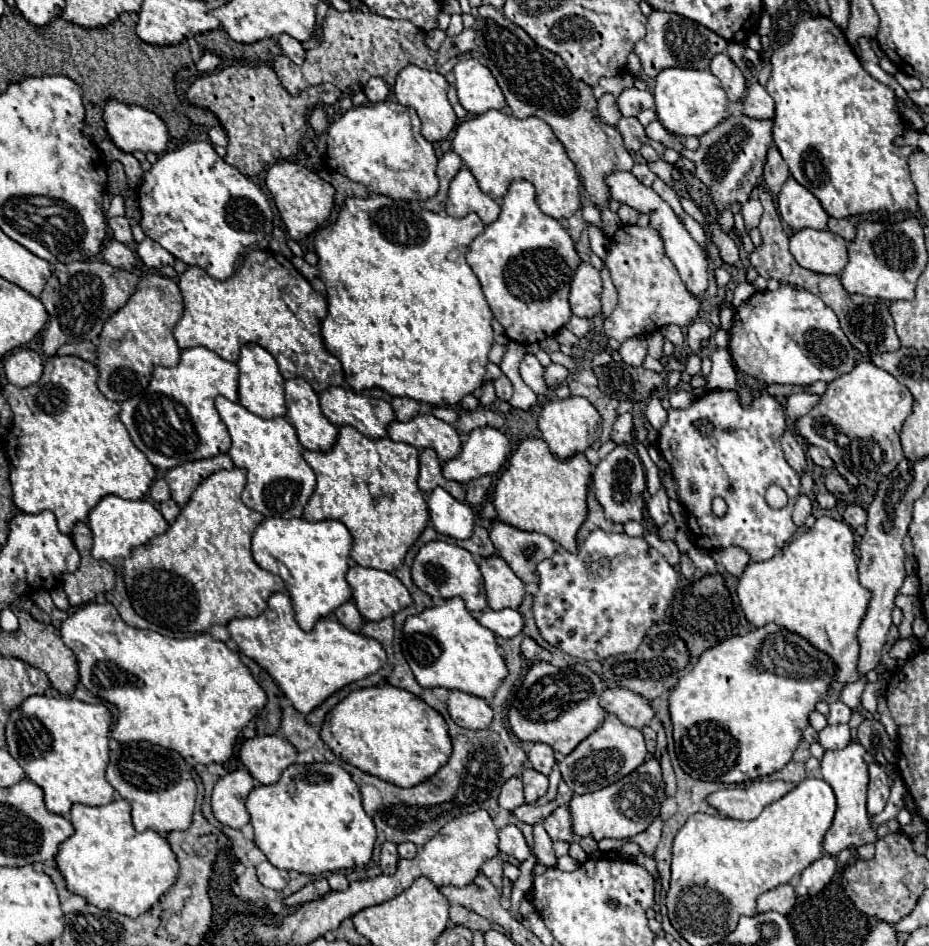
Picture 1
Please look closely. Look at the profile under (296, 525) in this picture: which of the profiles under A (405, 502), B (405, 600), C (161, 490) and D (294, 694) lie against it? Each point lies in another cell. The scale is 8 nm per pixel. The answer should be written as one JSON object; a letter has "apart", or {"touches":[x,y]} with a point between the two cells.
{"A":{"touches":[341,523]},"B":{"touches":[349,583]},"C":"apart","D":{"touches":[297,621]}}

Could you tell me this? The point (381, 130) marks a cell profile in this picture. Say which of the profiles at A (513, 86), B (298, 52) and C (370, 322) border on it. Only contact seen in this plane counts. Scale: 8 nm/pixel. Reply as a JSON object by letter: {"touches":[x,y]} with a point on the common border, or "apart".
{"A":"apart","B":"apart","C":{"touches":[393,198]}}

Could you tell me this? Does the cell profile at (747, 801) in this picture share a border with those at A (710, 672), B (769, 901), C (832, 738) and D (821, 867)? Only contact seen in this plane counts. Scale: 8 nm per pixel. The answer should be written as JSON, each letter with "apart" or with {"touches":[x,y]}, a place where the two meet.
{"A":{"touches":[748,780]},"B":"apart","C":"apart","D":"apart"}

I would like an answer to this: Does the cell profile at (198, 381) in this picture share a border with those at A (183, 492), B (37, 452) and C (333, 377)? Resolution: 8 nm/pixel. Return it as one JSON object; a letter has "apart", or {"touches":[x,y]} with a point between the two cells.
{"A":{"touches":[195,460]},"B":{"touches":[133,440]},"C":{"touches":[211,351]}}

